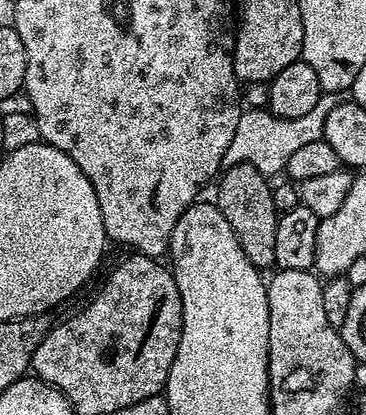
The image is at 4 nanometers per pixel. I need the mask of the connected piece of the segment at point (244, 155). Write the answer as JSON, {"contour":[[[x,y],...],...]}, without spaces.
{"contour":[[[324,92],[317,100],[317,105],[306,116],[297,116],[297,120],[278,118],[267,108],[244,109],[237,120],[237,132],[233,132],[233,140],[229,143],[229,148],[223,157],[223,166],[249,164],[262,174],[274,176],[274,174],[280,173],[282,175],[289,164],[289,158],[297,148],[322,139],[325,120],[329,116],[329,112],[333,112],[333,108],[340,105],[340,102],[339,94]]]}

